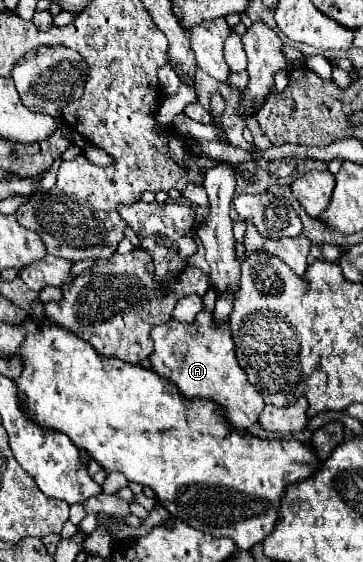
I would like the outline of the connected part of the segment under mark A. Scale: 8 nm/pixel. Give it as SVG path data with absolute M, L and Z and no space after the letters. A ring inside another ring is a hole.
M201 310L191 324L169 320L151 330L151 340L155 342L151 364L153 372L169 378L185 398L211 398L223 406L227 406L229 422L241 430L255 424L259 412L265 408L263 398L257 388L249 384L247 374L239 368L235 356L235 344L231 338L229 324L217 324L213 312Z

